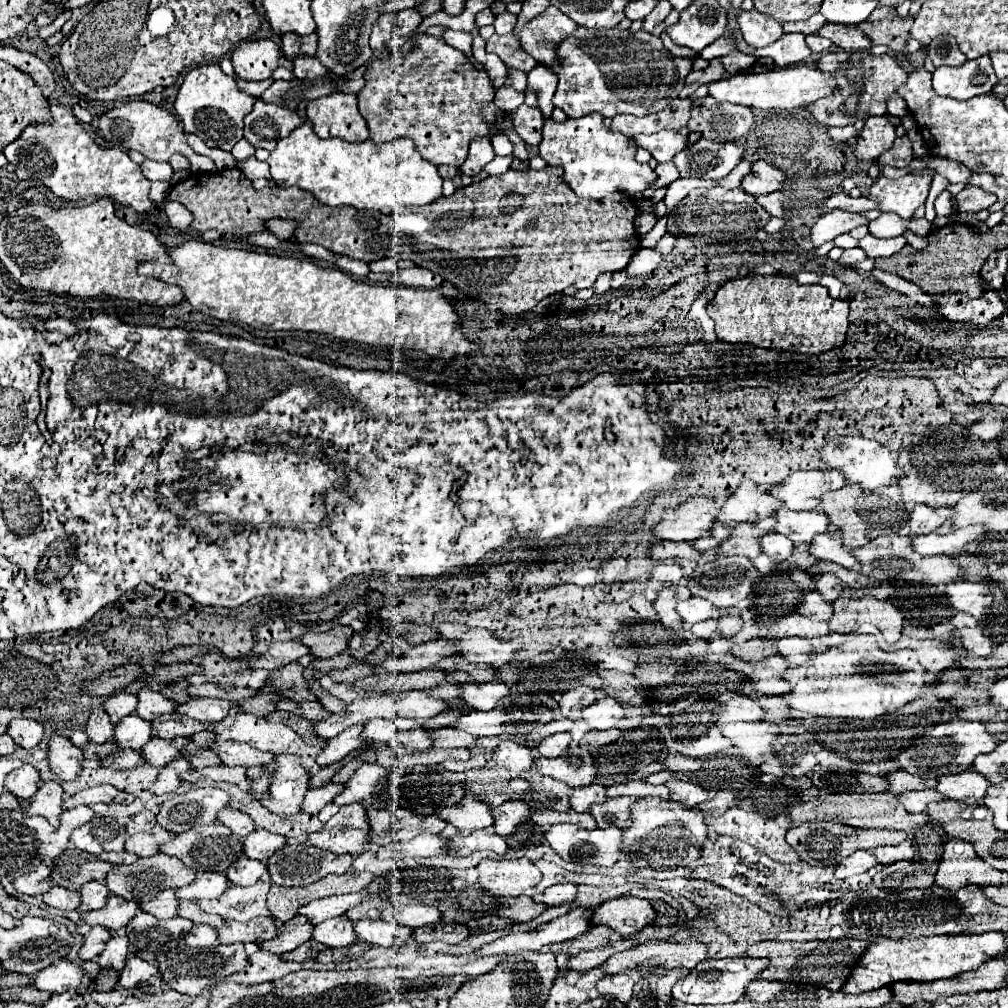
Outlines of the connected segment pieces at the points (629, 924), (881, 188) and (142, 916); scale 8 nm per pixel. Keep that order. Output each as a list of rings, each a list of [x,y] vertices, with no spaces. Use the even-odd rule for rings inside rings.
[[[636,896],[606,900],[592,914],[594,924],[604,924],[614,932],[620,932],[622,936],[636,934],[646,926],[654,924],[654,920],[656,920],[656,912],[652,908],[652,902]]]
[[[912,172],[898,180],[882,176],[870,186],[868,196],[878,200],[878,210],[896,212],[902,218],[910,218],[916,212],[916,208],[926,202],[930,182],[932,182],[930,176]]]
[[[140,910],[126,926],[130,952],[148,962],[156,962],[160,954],[166,954],[172,948],[176,948],[184,940],[184,936],[192,930],[192,926],[194,926],[192,920],[180,916],[156,920],[152,914]]]

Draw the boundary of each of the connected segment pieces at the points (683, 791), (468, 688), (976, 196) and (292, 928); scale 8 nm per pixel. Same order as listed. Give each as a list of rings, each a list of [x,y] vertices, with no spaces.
[[[670,780],[666,782],[666,786],[670,788],[670,800],[680,802],[682,806],[688,808],[694,808],[710,800],[710,794],[700,784],[694,784],[690,780]]]
[[[470,682],[464,684],[460,698],[474,710],[492,710],[502,698],[510,696],[510,686],[504,682]]]
[[[966,186],[958,196],[956,196],[956,206],[958,212],[980,212],[996,202],[996,194],[990,194],[982,190],[980,186]]]
[[[296,916],[292,918],[292,922],[282,924],[280,934],[272,938],[272,942],[260,942],[260,946],[264,946],[266,950],[272,950],[274,954],[284,954],[298,948],[306,940],[310,940],[312,932],[314,932],[314,924],[310,922],[310,918]]]

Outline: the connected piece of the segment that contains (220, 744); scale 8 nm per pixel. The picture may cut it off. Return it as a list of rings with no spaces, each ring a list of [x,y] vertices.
[[[218,738],[210,748],[220,756],[226,766],[266,766],[268,762],[276,760],[274,752],[262,752],[244,742]]]

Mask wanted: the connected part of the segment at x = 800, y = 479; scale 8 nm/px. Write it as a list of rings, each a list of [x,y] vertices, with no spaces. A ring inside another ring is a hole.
[[[808,470],[794,472],[784,482],[772,486],[770,494],[790,510],[820,510],[822,498],[844,486],[846,480],[838,470]]]

